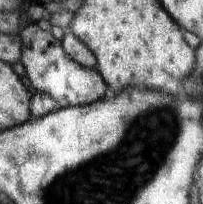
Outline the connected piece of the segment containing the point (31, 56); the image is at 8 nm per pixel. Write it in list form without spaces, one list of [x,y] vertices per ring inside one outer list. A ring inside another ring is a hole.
[[[33,22],[24,26],[20,32],[20,36],[22,41],[21,62],[28,78],[30,79],[31,86],[38,93],[45,92],[47,95],[50,95],[56,101],[59,109],[66,108],[67,106],[86,106],[86,104],[92,104],[92,102],[104,99],[109,95],[107,84],[99,71],[83,67],[77,62],[74,62],[74,60],[64,52],[61,42],[56,39],[50,31],[40,29],[36,22]]]

